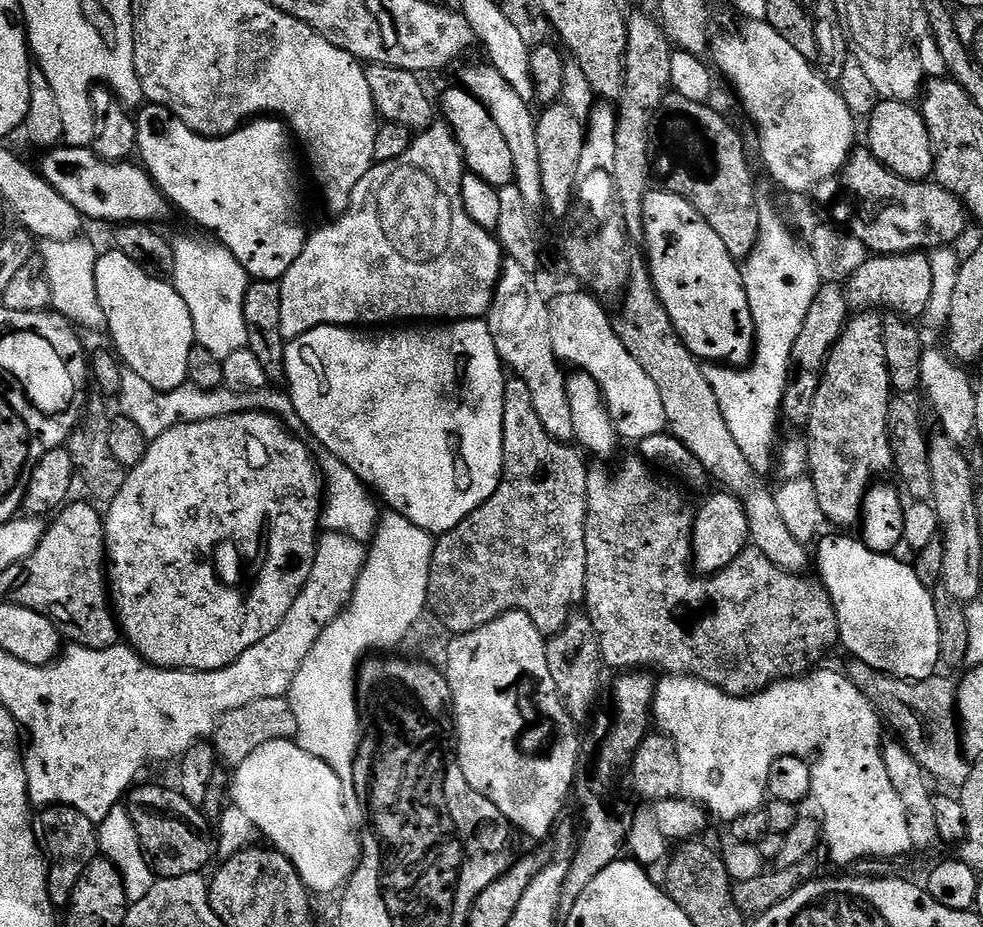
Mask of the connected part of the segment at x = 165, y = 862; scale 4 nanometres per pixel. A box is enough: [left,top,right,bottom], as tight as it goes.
[126,784,217,878]

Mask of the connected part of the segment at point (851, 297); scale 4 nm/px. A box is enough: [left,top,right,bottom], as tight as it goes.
[846,252,934,318]

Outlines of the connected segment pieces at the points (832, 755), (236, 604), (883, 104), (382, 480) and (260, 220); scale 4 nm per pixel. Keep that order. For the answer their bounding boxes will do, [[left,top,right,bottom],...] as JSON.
[[650,667,913,864],[104,412,324,672],[866,99,936,181],[284,319,506,534],[134,102,309,282]]

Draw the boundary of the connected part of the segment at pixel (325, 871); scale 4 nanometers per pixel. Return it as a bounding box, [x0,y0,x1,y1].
[230,740,362,893]

